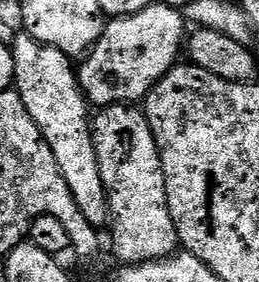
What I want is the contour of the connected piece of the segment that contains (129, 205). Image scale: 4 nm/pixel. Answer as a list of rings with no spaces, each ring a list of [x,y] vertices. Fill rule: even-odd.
[[[123,104],[120,106],[103,106],[93,115],[90,123],[92,131],[92,140],[96,148],[96,160],[100,164],[100,180],[104,180],[104,188],[106,189],[106,199],[108,200],[108,208],[110,209],[110,220],[108,223],[108,231],[110,230],[110,242],[108,238],[108,250],[119,258],[119,263],[127,266],[139,266],[141,262],[157,260],[159,258],[169,258],[179,249],[178,241],[178,224],[172,216],[172,212],[168,208],[168,192],[166,191],[166,181],[164,180],[164,168],[162,167],[162,151],[159,150],[156,140],[152,136],[152,128],[148,124],[145,113],[137,105]]]

